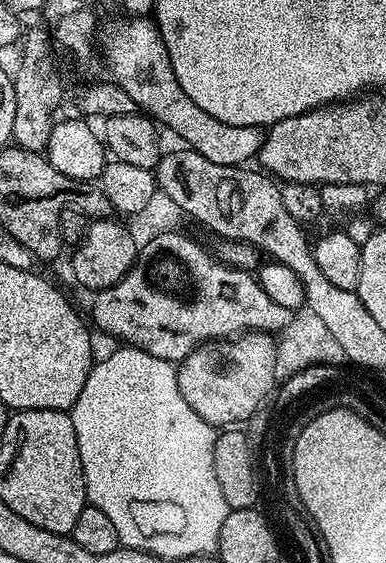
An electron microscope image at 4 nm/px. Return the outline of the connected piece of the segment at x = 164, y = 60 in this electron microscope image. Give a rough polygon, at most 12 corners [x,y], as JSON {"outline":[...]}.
{"outline":[[155,22],[104,35],[111,78],[214,165],[255,160],[264,131],[198,109]]}

